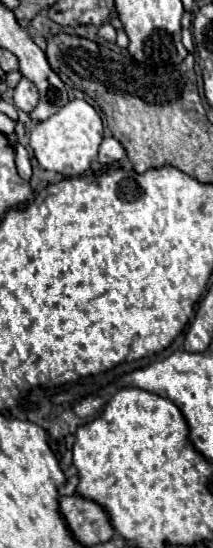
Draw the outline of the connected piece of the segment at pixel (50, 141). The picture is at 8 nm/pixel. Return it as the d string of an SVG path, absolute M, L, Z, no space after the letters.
M83 98L69 100L57 114L39 122L31 130L31 148L41 168L59 172L63 176L81 176L97 158L103 140L103 120L97 110Z

